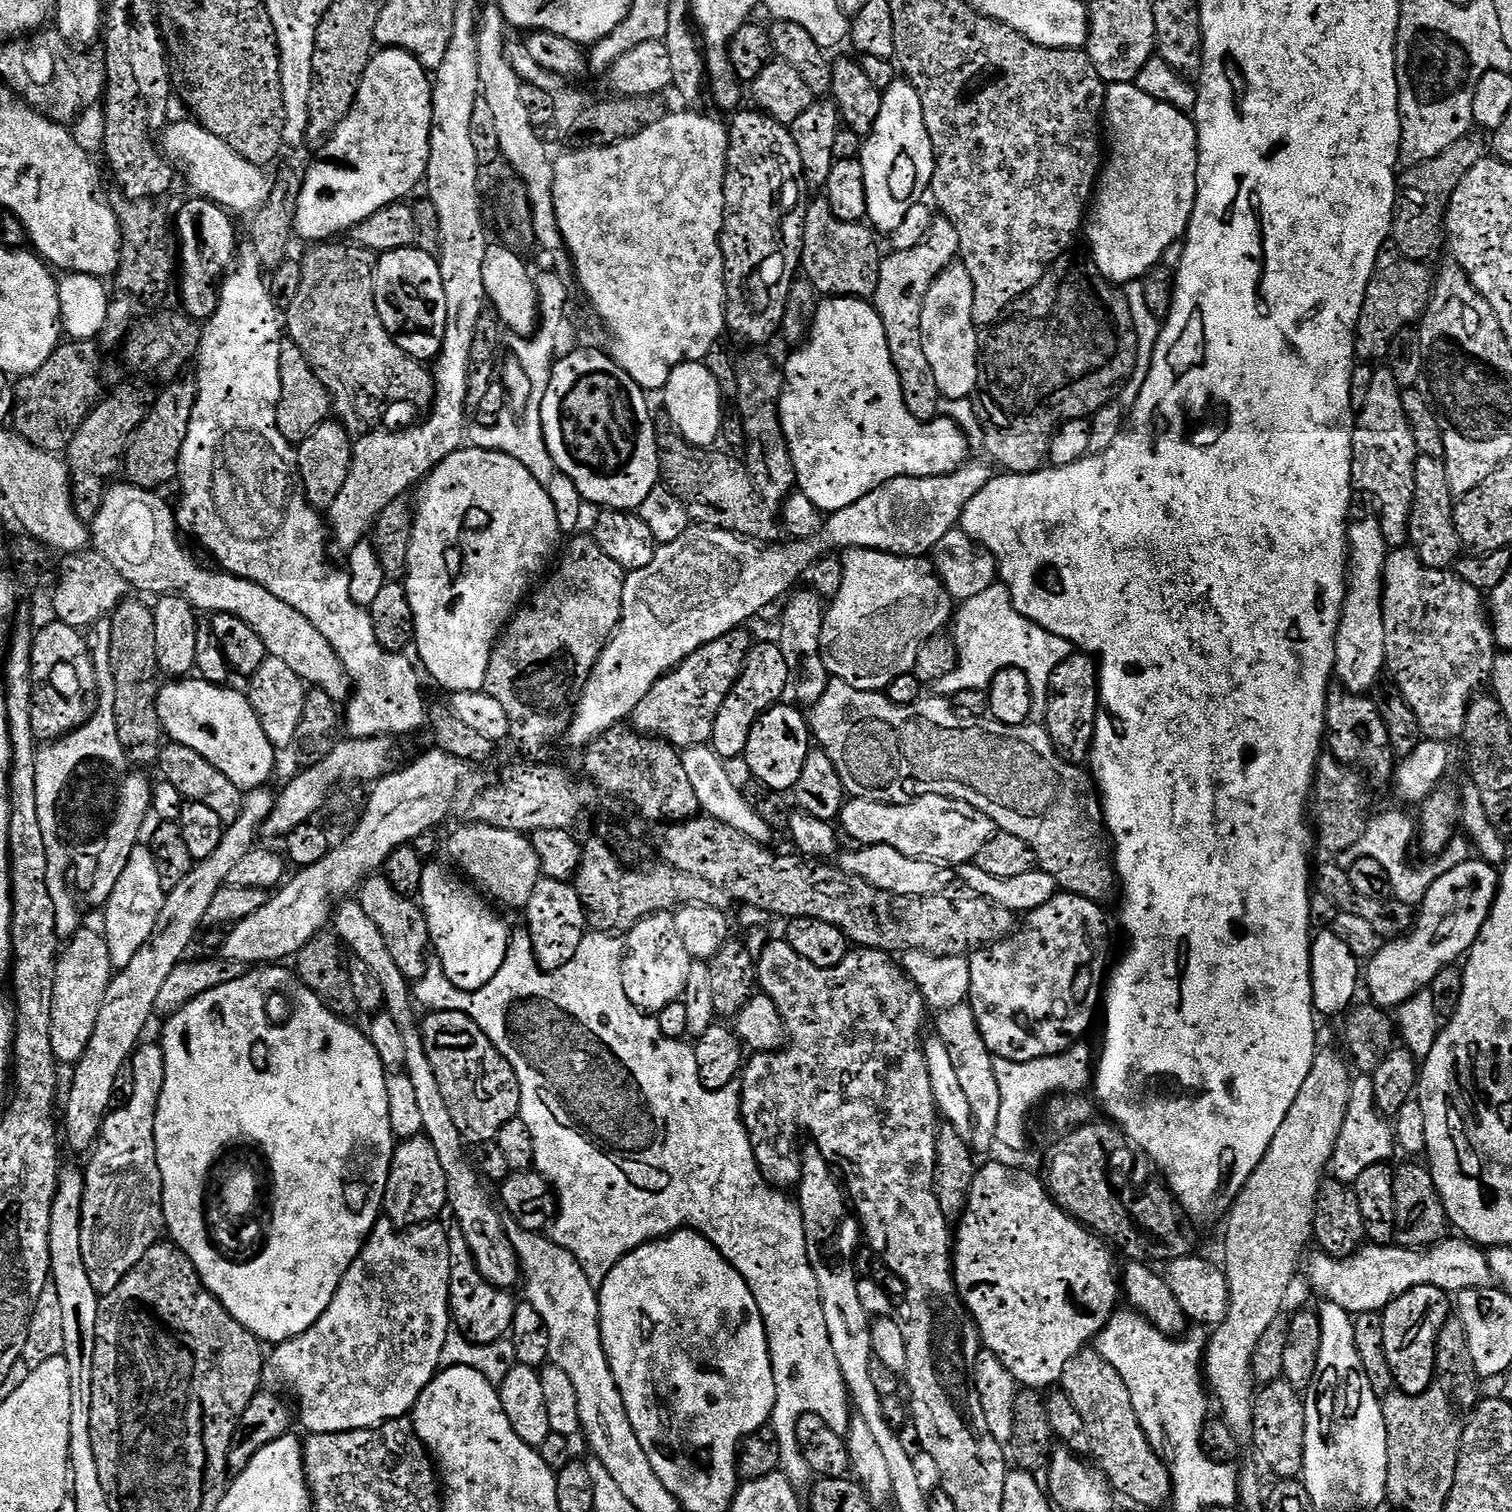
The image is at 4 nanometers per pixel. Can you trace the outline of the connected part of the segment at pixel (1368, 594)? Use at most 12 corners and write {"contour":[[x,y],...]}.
{"contour":[[1379,527],[1350,528],[1334,676],[1364,694],[1388,657]]}

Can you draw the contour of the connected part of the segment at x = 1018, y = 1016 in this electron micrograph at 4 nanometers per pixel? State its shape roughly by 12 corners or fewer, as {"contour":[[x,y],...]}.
{"contour":[[1055,895],[975,953],[985,1037],[1019,1066],[1091,1030],[1099,903]]}

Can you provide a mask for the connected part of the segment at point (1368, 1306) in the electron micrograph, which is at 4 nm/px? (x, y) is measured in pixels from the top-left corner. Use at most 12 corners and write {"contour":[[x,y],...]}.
{"contour":[[1464,1238],[1318,1254],[1310,1282],[1352,1316],[1424,1285],[1477,1289],[1485,1253]]}

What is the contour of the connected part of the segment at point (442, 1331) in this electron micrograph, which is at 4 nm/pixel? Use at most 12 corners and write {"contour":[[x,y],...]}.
{"contour":[[392,1230],[275,1349],[305,1433],[407,1417],[460,1252]]}

